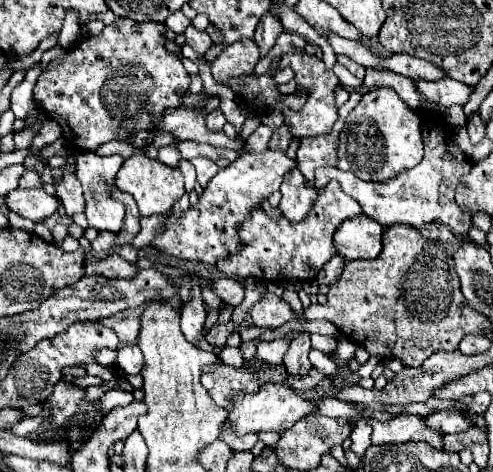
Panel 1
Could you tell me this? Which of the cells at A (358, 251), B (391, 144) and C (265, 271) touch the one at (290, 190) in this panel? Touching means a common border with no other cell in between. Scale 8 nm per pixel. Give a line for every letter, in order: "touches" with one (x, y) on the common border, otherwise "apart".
A: apart
B: apart
C: touches (304, 216)

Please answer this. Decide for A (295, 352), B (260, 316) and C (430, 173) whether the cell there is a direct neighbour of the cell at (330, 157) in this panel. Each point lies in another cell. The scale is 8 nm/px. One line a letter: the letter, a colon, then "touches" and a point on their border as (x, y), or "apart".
A: apart
B: apart
C: touches (318, 169)

